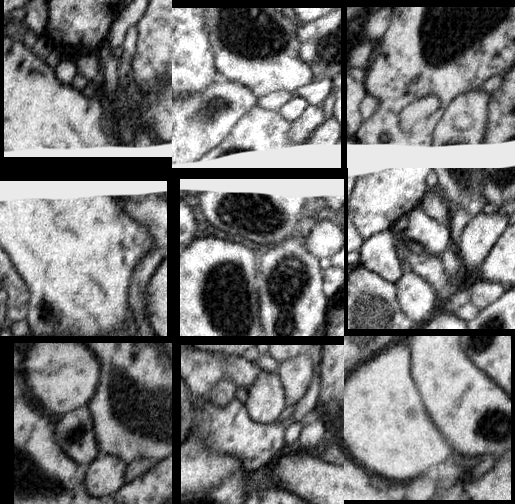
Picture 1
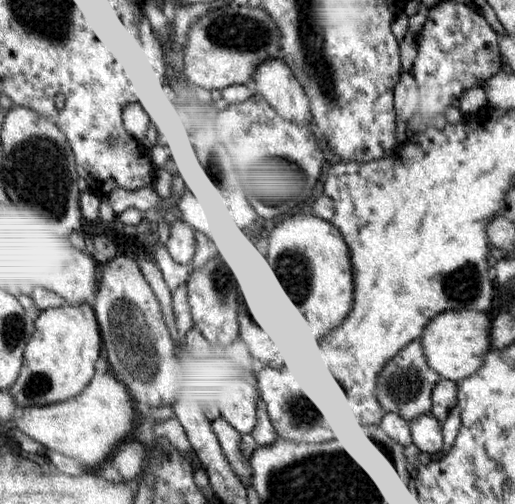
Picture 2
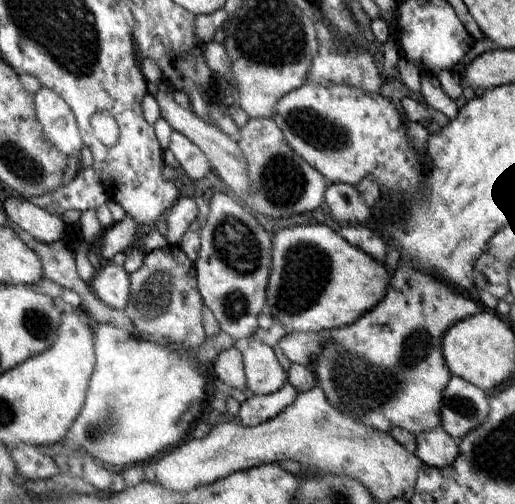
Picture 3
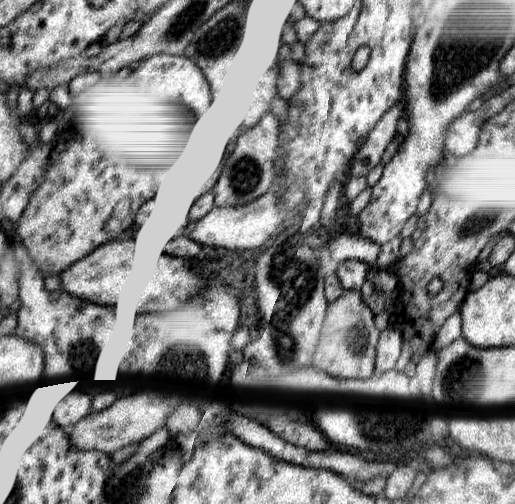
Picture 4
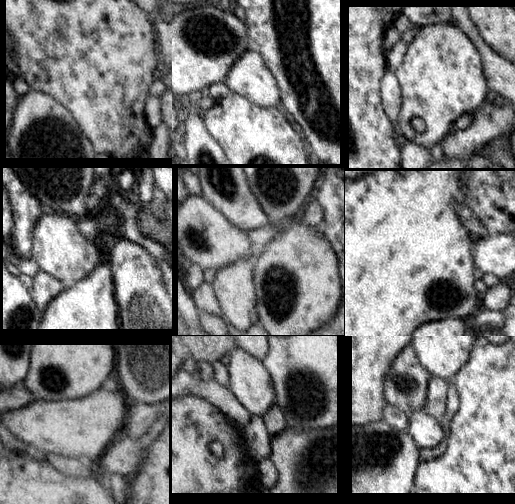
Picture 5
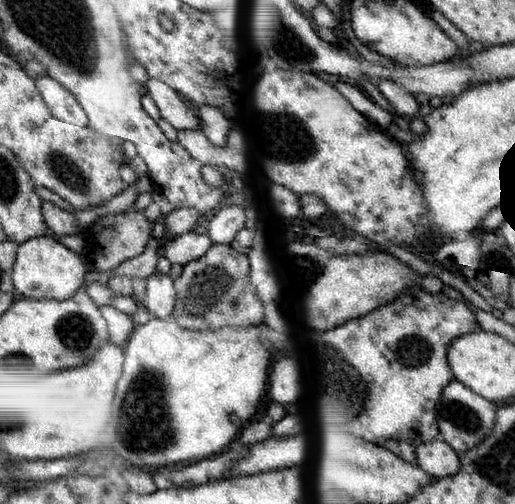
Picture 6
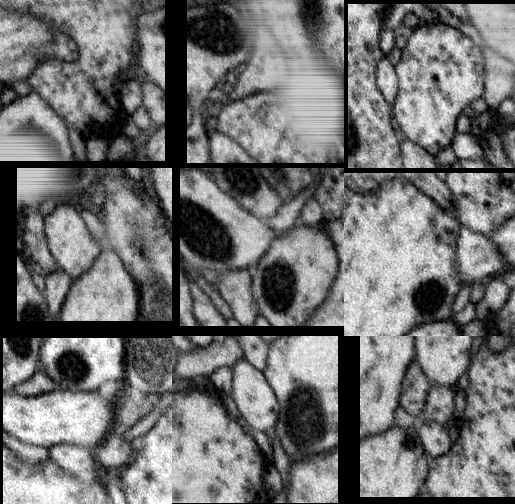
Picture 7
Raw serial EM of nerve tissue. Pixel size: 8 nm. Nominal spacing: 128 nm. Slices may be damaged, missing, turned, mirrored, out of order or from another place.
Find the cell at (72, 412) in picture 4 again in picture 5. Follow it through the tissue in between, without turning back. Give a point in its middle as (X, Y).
(425, 430)

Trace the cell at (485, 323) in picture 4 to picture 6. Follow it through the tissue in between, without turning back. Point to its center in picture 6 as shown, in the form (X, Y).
(44, 271)

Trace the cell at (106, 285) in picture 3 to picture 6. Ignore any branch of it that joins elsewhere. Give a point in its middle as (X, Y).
(160, 293)

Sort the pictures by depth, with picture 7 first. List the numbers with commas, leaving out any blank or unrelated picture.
7, 5, 2, 1, 3, 6, 4

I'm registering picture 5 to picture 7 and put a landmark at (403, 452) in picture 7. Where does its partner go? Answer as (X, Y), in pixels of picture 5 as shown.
(395, 448)

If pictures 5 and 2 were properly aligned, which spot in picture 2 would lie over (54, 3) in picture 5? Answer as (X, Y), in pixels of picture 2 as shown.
(37, 22)

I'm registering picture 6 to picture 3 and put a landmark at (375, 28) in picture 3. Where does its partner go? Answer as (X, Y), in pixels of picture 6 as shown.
(321, 28)

